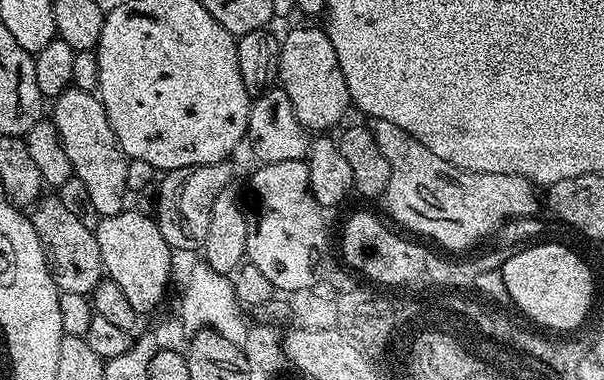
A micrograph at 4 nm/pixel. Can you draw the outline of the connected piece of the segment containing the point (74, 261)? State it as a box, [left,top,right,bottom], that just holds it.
[32,197,103,296]

